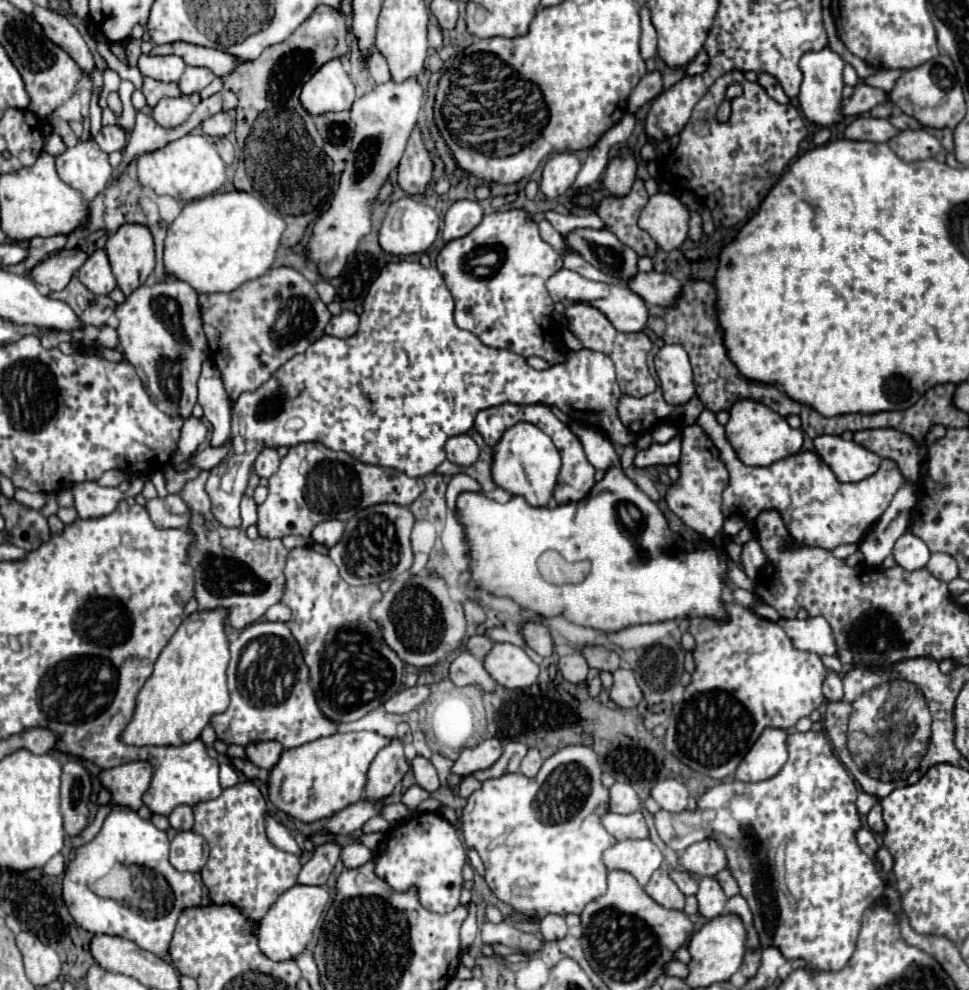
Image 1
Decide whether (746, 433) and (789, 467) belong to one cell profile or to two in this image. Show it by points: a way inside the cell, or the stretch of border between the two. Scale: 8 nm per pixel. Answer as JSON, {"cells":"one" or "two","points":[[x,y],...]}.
{"cells":"two","points":[[725,426],[727,441],[732,445],[738,458],[746,466],[769,466],[778,460],[783,460],[801,451]]}

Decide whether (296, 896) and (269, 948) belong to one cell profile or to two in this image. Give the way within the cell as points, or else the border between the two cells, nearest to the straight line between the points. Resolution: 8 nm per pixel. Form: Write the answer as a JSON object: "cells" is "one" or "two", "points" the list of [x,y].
{"cells":"one","points":[[278,945]]}

